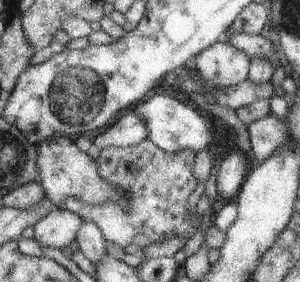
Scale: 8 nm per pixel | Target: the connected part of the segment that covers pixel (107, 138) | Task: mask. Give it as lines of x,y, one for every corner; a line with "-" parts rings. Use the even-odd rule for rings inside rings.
134,112
126,113
116,120
112,127
108,127
104,133
100,133
91,139
96,147
106,146
131,146
147,137
147,129
144,120

